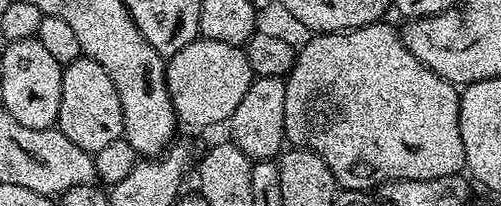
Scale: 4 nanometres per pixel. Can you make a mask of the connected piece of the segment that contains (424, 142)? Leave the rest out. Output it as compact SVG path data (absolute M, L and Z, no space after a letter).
M378 22L376 24L368 24L362 28L351 28L348 32L323 32L314 35L313 40L309 40L305 45L300 45L297 53L297 61L292 70L289 71L285 80L285 138L292 147L306 148L315 154L319 154L319 158L323 158L323 162L327 162L327 166L331 166L331 174L337 179L338 185L342 189L345 188L373 188L376 184L384 185L386 182L394 180L430 180L431 178L443 178L444 176L456 176L465 168L465 155L463 154L463 138L459 134L459 106L461 105L461 92L449 80L445 80L439 74L432 72L427 66L423 66L423 62L419 62L419 58L415 58L415 54L411 54L411 50L407 50L407 46L401 40L400 31L386 22Z

